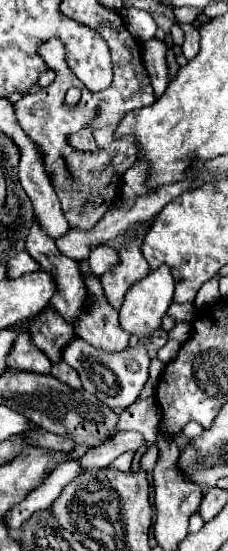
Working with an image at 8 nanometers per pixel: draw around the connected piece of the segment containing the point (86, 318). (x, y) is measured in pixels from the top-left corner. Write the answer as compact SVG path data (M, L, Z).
M85 275L85 285L89 291L89 307L77 321L77 331L83 341L103 349L107 353L119 353L129 345L127 333L119 327L117 309L113 309L105 295L99 279Z

